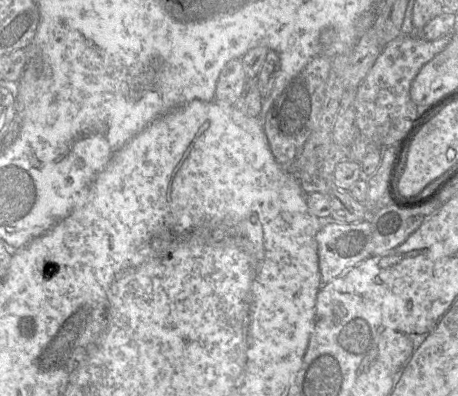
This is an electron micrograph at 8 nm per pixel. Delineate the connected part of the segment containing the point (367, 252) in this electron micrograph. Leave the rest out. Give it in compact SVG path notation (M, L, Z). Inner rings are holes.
M370 217L357 223L323 221L323 225L316 235L316 243L321 282L326 284L373 256L373 234Z

